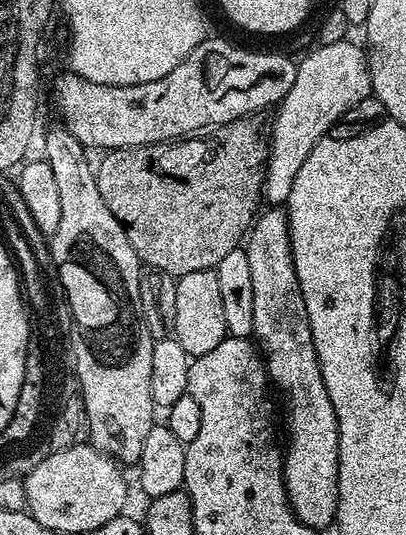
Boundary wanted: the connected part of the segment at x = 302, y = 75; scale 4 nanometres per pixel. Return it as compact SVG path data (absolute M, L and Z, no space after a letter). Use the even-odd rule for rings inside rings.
M350 42L315 46L315 51L310 51L302 60L300 58L297 60L296 81L292 81L292 89L288 89L281 103L277 104L278 116L274 119L274 128L270 127L268 131L269 155L266 158L264 184L264 199L267 204L285 204L292 193L292 181L296 173L300 173L300 165L304 165L304 157L312 153L316 141L327 138L333 132L330 130L333 129L334 123L341 124L344 113L348 113L352 105L371 98L370 64L367 52L361 46L358 48L356 44Z

